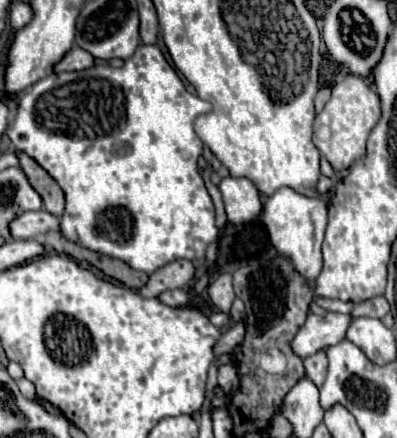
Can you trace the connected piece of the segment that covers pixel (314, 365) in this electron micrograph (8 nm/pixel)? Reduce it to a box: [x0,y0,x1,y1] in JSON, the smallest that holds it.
[304,350,328,388]

